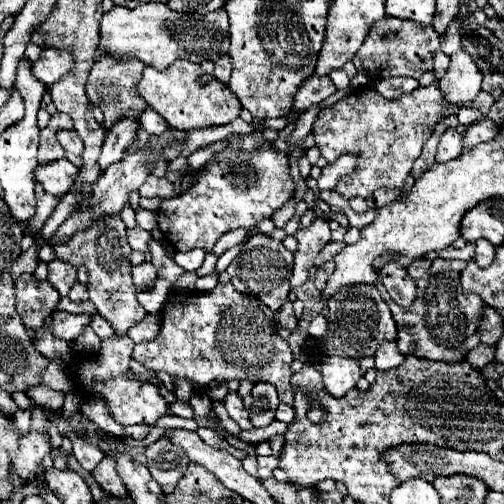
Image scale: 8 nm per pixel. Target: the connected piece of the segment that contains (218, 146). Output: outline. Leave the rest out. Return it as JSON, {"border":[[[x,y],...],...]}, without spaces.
{"border":[[[220,140],[215,142],[214,144],[210,144],[203,148],[198,149],[196,152],[192,153],[188,157],[189,166],[191,169],[200,169],[202,168],[213,155],[220,152],[220,150],[224,150],[227,146],[226,140]]]}

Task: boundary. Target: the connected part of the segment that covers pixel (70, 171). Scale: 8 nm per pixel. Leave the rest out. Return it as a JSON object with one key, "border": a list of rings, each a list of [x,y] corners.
{"border":[[[62,158],[62,160],[52,160],[50,164],[38,164],[38,168],[34,170],[34,182],[42,184],[42,188],[48,194],[60,198],[70,190],[70,186],[76,180],[76,174],[78,168],[70,160]]]}

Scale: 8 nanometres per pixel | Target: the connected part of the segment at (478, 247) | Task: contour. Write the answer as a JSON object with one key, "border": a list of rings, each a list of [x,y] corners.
{"border":[[[479,239],[475,242],[475,259],[479,267],[486,268],[494,260],[496,247],[486,239]]]}

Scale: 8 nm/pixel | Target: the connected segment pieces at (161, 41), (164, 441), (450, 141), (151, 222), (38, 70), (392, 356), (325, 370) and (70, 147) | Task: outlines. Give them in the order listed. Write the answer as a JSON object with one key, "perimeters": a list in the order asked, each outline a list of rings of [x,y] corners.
{"perimeters":[[[[142,4],[134,10],[114,6],[110,12],[102,16],[100,26],[100,52],[110,56],[136,56],[144,64],[154,66],[158,70],[168,68],[174,60],[190,60],[190,62],[204,62],[204,60],[218,60],[228,52],[228,14],[224,8],[210,12],[206,16],[198,14],[178,14],[172,12],[166,4]]],[[[166,436],[146,448],[146,460],[148,470],[154,476],[154,480],[162,486],[162,492],[174,492],[178,480],[184,476],[190,464],[186,452],[170,444],[170,438]]],[[[448,128],[438,144],[438,152],[436,152],[436,162],[448,162],[452,158],[458,158],[462,154],[462,136]]],[[[138,210],[136,212],[136,222],[142,230],[148,230],[152,232],[154,228],[158,228],[158,218],[156,218],[156,212],[150,212],[150,210]]],[[[46,48],[42,52],[42,56],[36,62],[32,62],[34,76],[38,76],[38,80],[42,80],[42,84],[52,86],[62,76],[66,76],[66,72],[72,68],[72,62],[74,60],[72,60],[70,52]]],[[[386,342],[378,348],[378,352],[374,354],[374,368],[376,370],[390,370],[390,368],[398,368],[402,364],[404,356],[398,352],[396,342]]],[[[328,356],[322,364],[322,382],[330,396],[344,396],[350,388],[356,386],[360,378],[360,366],[356,360],[346,356]]],[[[70,130],[70,132],[58,132],[58,142],[62,144],[62,148],[66,152],[72,152],[72,154],[78,154],[78,156],[84,152],[82,138],[74,130]]]]}

